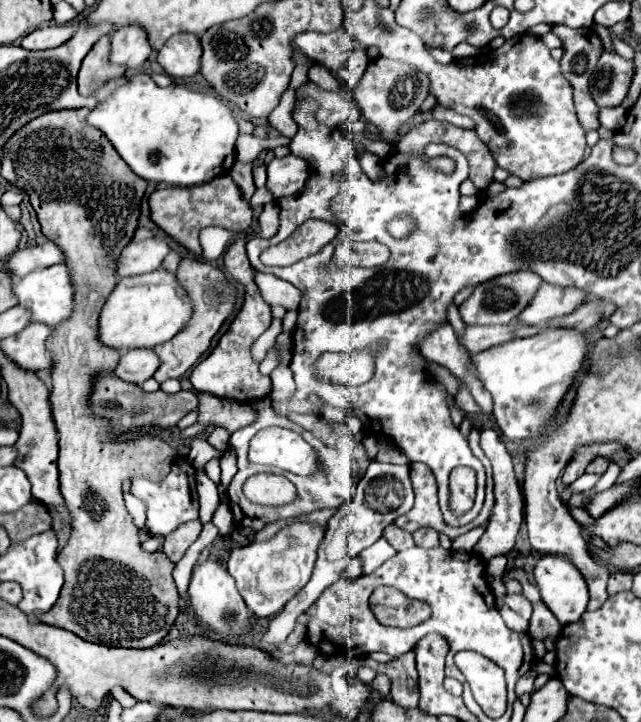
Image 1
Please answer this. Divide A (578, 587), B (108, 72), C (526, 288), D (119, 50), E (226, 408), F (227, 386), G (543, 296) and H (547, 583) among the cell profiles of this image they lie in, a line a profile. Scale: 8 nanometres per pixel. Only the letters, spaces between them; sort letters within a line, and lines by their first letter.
A H
B
C
D
E
F
G

